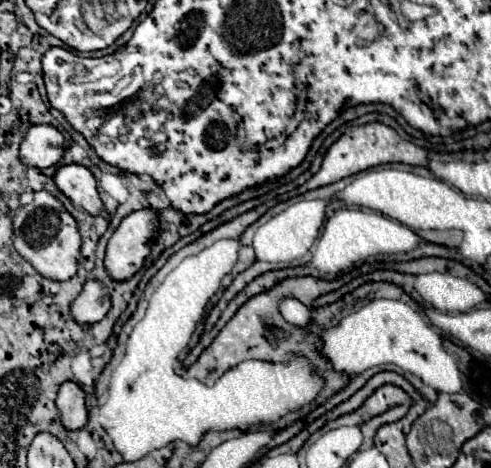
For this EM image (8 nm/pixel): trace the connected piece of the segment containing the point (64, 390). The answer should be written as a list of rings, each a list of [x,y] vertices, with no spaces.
[[[65,382],[57,394],[57,410],[61,412],[61,424],[69,430],[79,430],[87,424],[85,392],[75,382]]]

